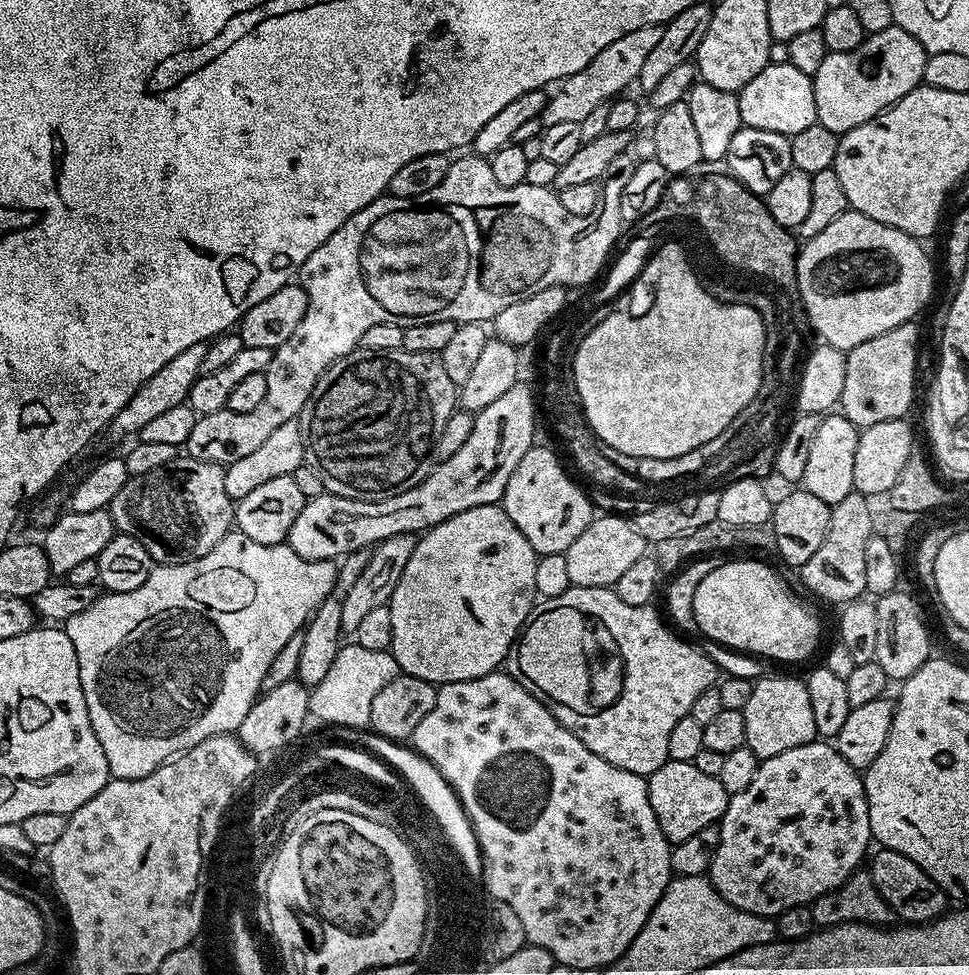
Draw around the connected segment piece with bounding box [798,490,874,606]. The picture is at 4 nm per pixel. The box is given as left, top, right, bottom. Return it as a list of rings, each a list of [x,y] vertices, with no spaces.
[[[852,491],[842,502],[831,505],[830,526],[822,546],[810,562],[799,568],[800,580],[816,596],[829,600],[835,606],[843,606],[849,600],[859,600],[866,592],[866,546],[874,535],[872,508],[869,497]]]

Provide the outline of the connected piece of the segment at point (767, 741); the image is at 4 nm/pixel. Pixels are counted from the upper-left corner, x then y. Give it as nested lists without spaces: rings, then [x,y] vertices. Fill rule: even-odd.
[[[764,674],[753,684],[756,685],[748,701],[742,704],[742,711],[746,718],[746,747],[754,750],[756,756],[761,760],[774,758],[774,754],[782,754],[782,750],[794,750],[794,746],[817,739],[814,714],[810,710],[810,694],[803,679]]]

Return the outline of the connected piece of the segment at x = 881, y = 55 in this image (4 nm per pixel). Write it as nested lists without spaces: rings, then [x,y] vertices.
[[[895,26],[865,35],[864,41],[849,52],[829,52],[826,58],[822,58],[822,66],[818,66],[812,77],[816,123],[837,134],[854,130],[854,126],[862,126],[862,122],[886,111],[891,104],[897,104],[906,94],[921,87],[928,55],[914,34],[906,34],[906,30]]]

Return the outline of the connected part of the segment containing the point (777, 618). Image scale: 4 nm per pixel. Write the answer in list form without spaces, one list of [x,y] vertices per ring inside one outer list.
[[[725,559],[718,568],[702,579],[694,593],[693,614],[696,627],[715,643],[745,654],[769,656],[772,660],[804,660],[820,640],[820,624],[784,589],[782,581],[768,564],[760,560]]]

